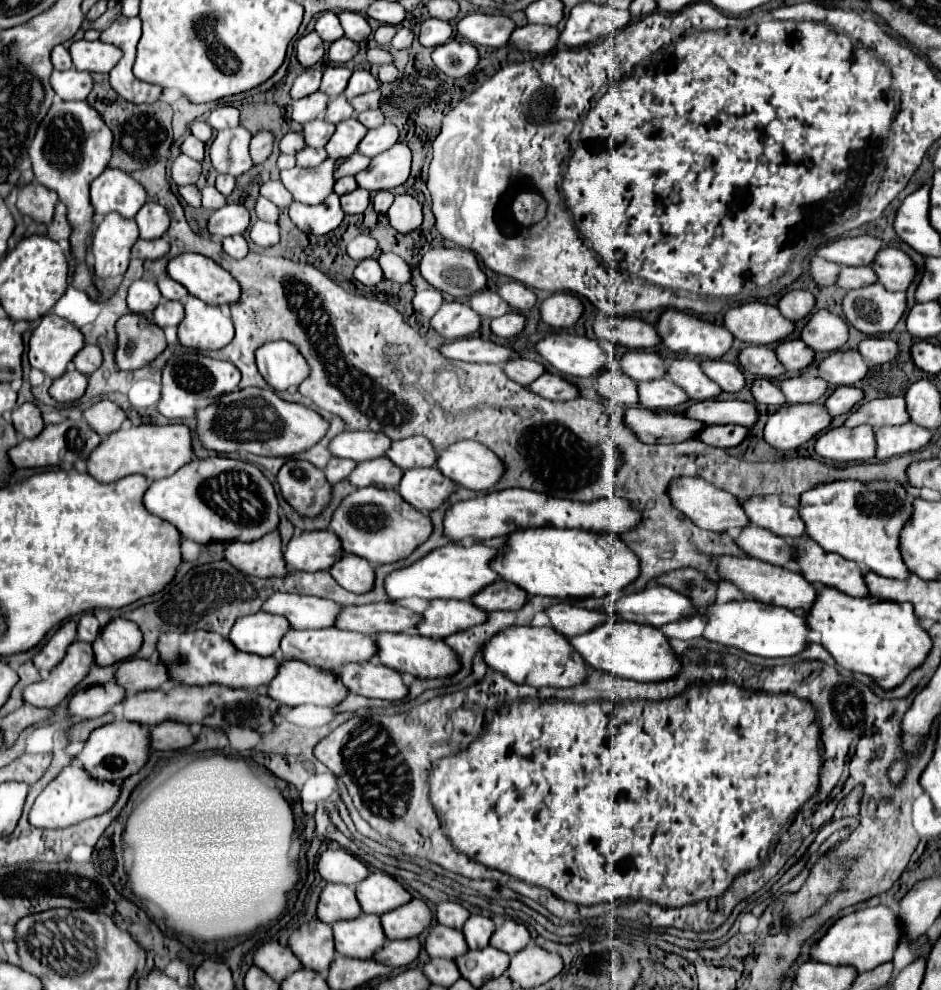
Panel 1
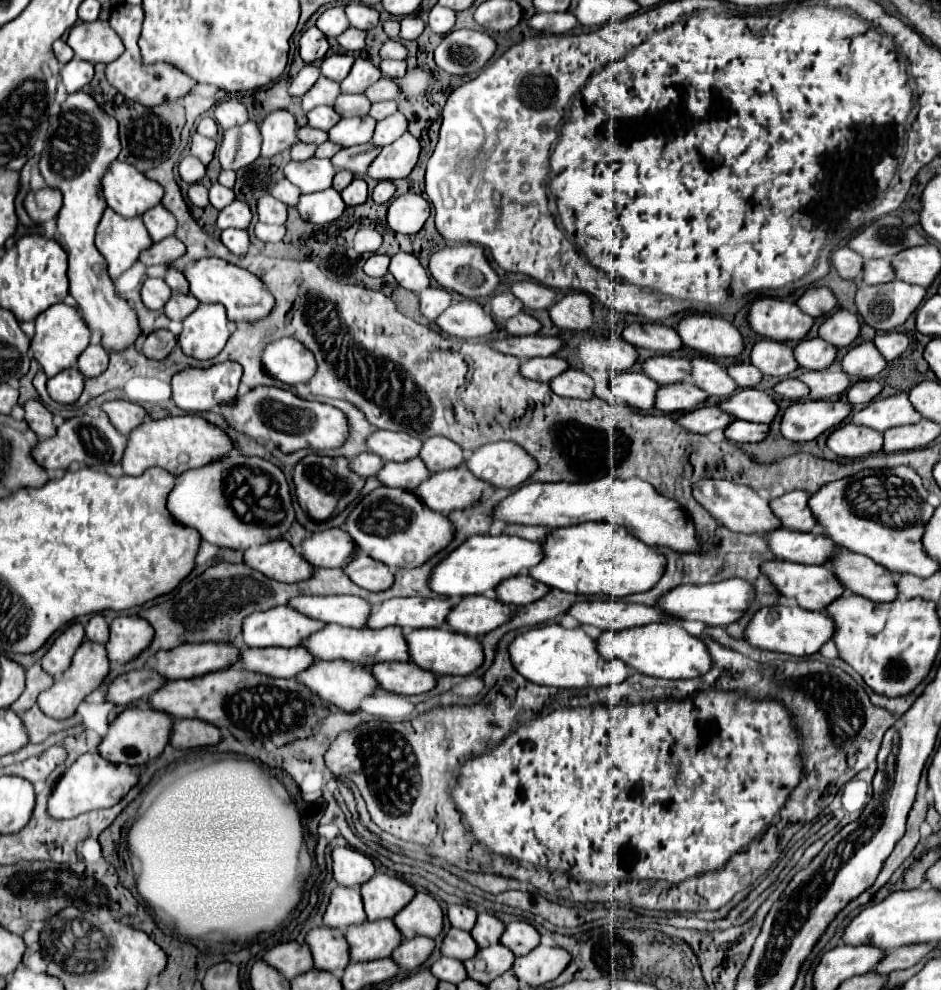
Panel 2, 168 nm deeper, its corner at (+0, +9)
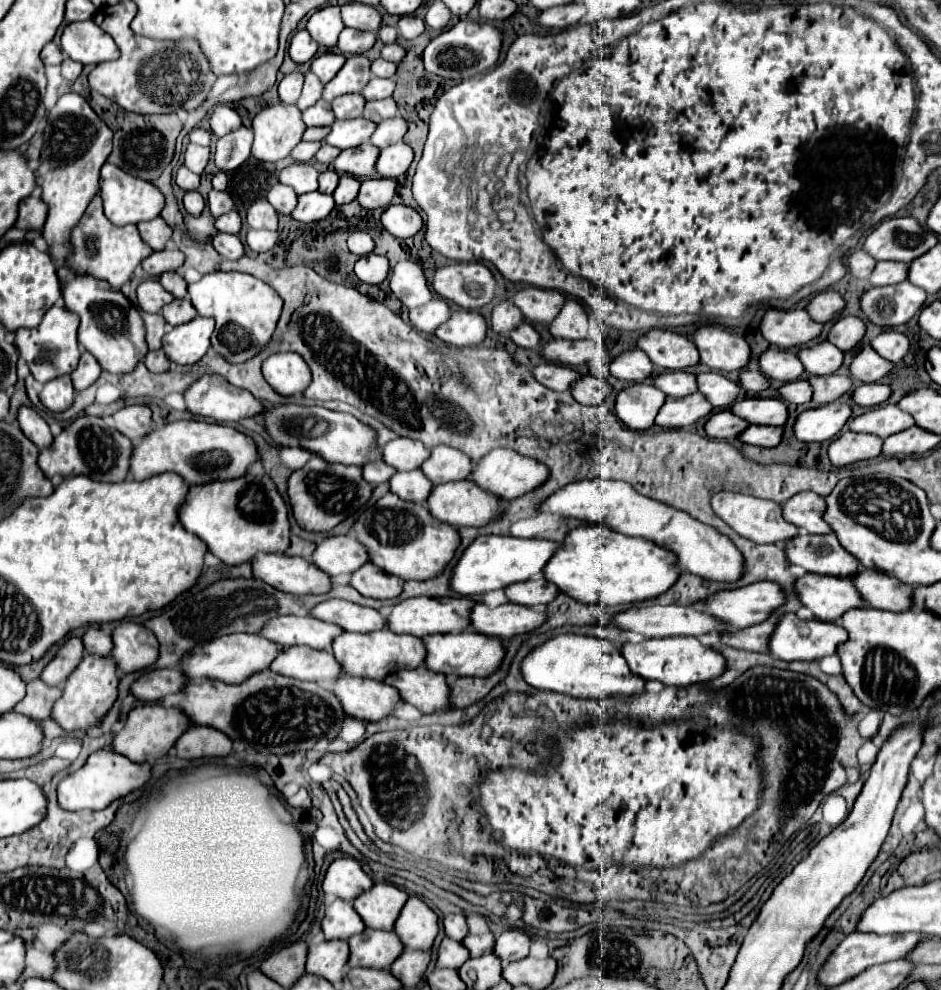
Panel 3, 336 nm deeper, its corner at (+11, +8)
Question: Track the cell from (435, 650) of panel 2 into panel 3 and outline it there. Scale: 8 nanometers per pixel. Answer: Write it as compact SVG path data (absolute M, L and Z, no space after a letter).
M467 630L461 634L433 634L425 638L425 648L427 648L427 658L425 666L435 672L443 672L445 676L491 676L493 672L499 670L503 656L505 656L505 646L501 638L491 638L483 636L479 632Z

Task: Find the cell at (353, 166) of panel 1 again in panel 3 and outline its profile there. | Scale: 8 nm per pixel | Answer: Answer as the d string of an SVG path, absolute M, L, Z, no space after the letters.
M365 142L355 148L343 150L333 166L337 174L351 174L355 178L369 178L375 174L375 162L379 158L379 148L371 142Z

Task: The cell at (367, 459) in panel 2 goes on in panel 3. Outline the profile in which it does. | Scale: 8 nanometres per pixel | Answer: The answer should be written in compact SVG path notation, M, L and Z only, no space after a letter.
M377 460L377 462L371 462L371 464L365 464L365 466L363 466L363 478L365 478L369 484L389 482L395 472L397 472L397 470L395 470L393 466L389 466L389 464L385 464L383 460Z

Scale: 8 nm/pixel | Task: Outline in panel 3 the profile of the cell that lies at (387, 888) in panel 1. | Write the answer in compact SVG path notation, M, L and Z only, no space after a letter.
M379 882L355 900L355 910L367 928L393 930L409 894L393 884Z

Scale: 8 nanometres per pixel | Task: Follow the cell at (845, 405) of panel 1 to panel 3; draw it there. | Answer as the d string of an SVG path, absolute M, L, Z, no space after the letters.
M861 384L853 392L853 400L861 408L875 408L887 402L891 396L891 386L887 384Z

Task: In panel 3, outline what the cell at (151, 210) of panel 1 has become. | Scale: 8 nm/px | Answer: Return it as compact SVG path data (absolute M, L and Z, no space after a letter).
M155 218L151 222L143 222L143 224L137 224L139 228L139 234L141 238L153 248L153 250L163 250L165 244L171 240L173 232L171 228L161 220L161 218Z

